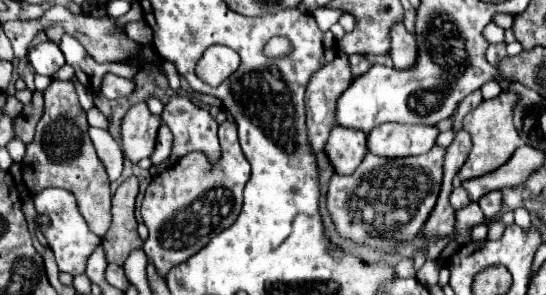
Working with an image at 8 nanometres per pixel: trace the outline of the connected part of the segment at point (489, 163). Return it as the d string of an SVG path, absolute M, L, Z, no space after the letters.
M500 92L492 100L482 100L470 114L466 114L462 126L466 132L472 134L474 148L472 148L466 164L462 166L462 170L455 176L454 188L461 186L466 180L472 180L472 178L478 178L478 176L498 170L502 164L506 164L512 158L516 148L520 148L524 144L524 140L518 136L514 124L512 124L512 114L514 114L512 110L518 104L518 100L520 100L520 96L514 92Z

